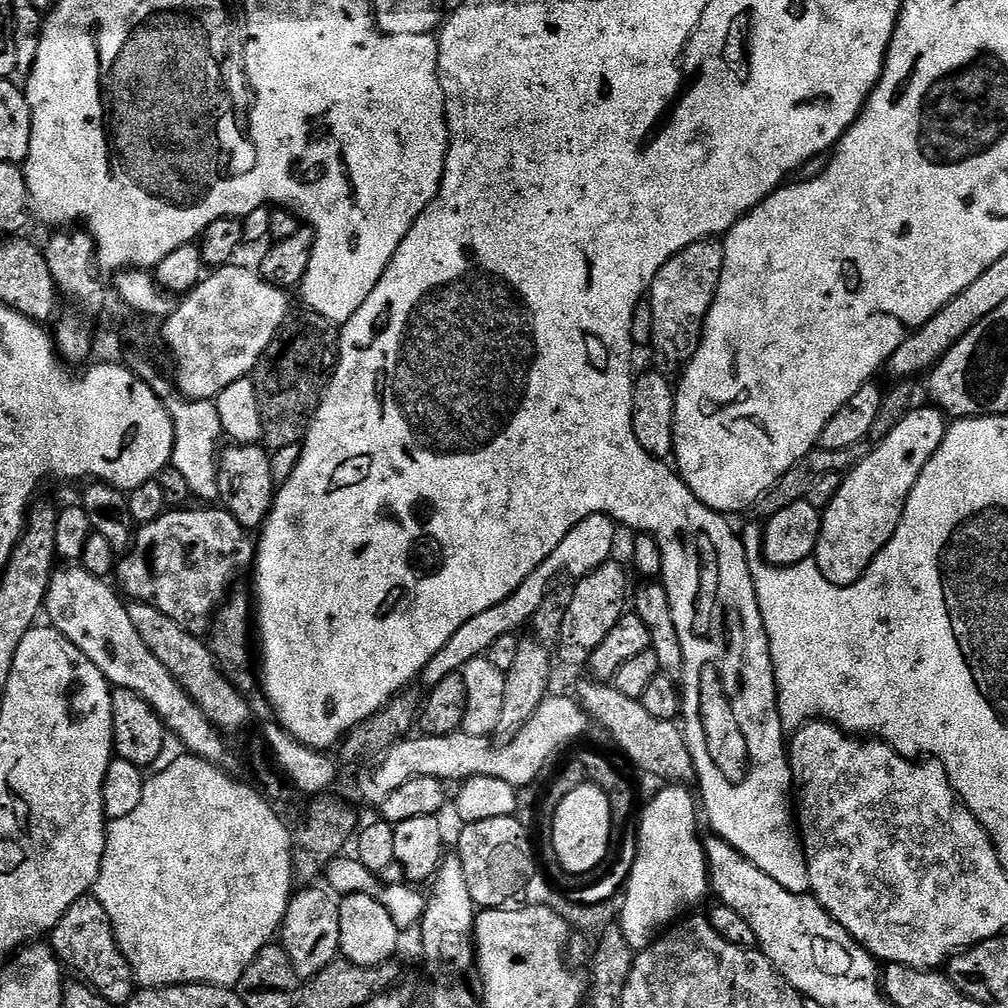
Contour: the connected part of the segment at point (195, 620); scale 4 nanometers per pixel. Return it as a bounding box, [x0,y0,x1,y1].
[114,507,254,637]

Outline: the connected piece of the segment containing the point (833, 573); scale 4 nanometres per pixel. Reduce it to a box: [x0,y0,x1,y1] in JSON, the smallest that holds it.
[814,406,949,588]

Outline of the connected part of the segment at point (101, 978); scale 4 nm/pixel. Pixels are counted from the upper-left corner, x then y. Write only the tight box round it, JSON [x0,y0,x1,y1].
[50,894,138,1006]

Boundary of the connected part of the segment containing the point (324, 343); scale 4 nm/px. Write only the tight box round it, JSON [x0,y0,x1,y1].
[250,311,340,450]

